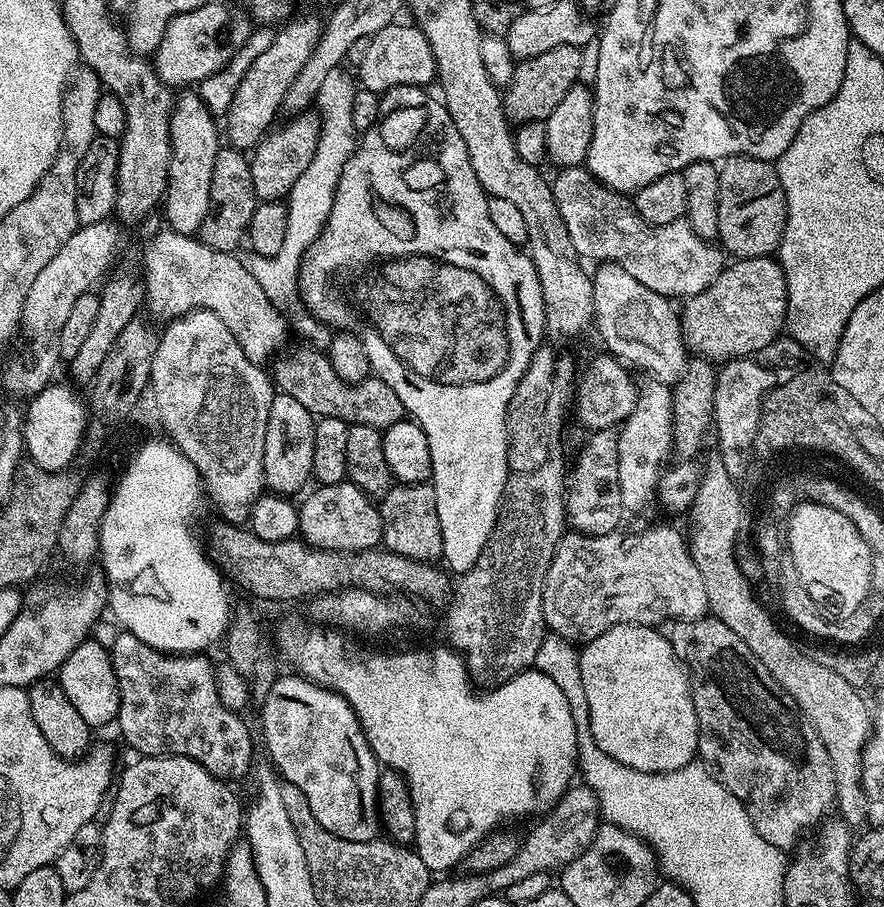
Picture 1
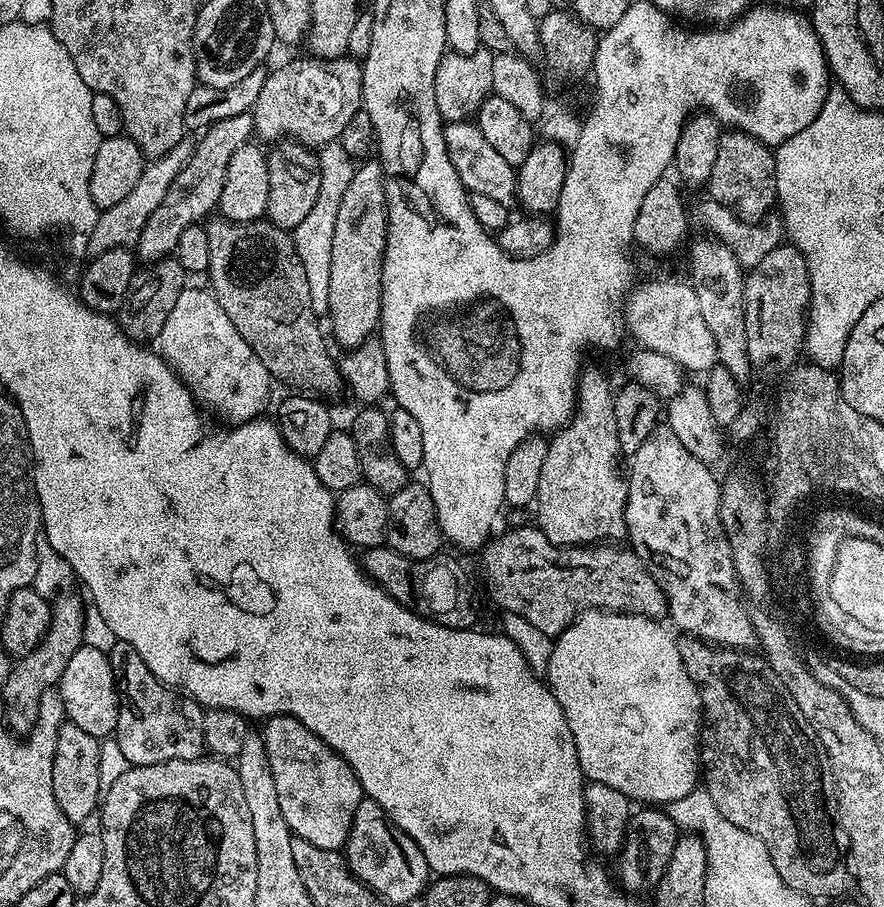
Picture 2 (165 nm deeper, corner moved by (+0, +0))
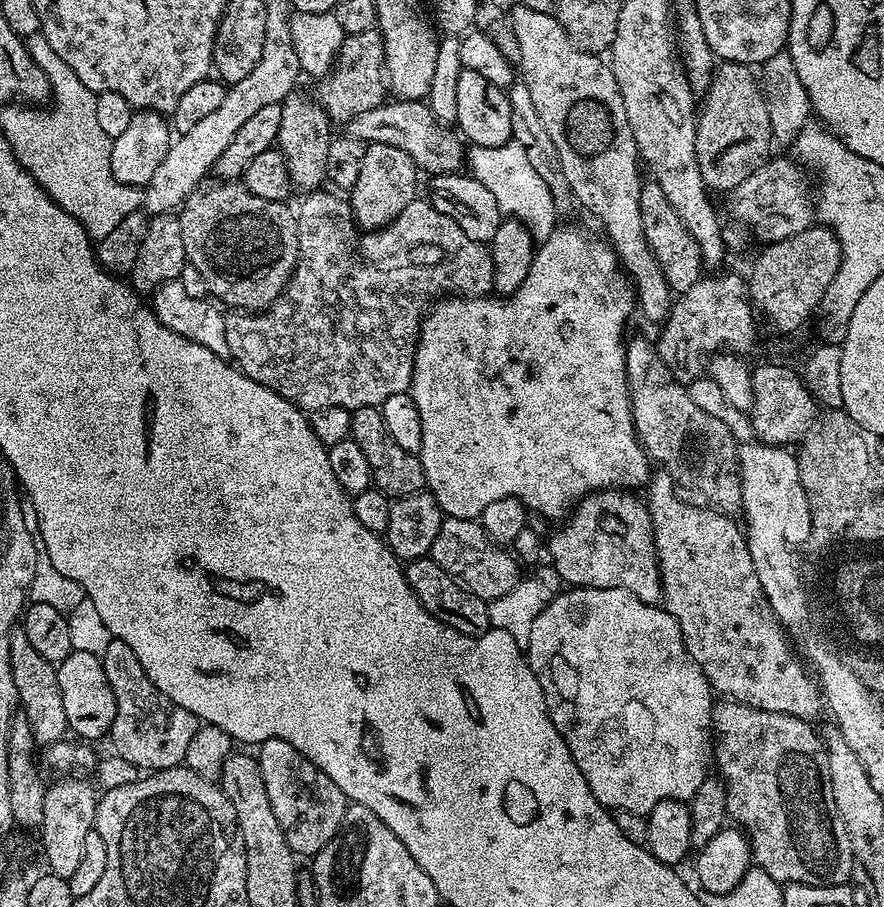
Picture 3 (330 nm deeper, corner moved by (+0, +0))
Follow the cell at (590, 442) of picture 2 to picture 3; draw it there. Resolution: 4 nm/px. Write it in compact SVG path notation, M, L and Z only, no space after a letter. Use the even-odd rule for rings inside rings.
M602 488L589 492L559 525L561 528L552 537L547 537L546 556L550 561L550 567L558 570L565 585L573 588L617 588L634 594L634 598L642 602L659 605L662 593L660 564L656 560L654 526L648 513L647 503L643 499L635 500L632 496L635 495L631 491L619 488Z

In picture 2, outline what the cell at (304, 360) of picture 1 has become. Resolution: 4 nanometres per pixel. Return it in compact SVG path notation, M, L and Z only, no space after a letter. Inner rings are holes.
M216 218L213 224L207 225L210 242L210 266L206 279L210 283L210 291L216 297L219 306L226 312L242 338L250 344L259 361L269 372L271 379L289 384L289 389L300 394L311 394L317 398L329 398L342 392L342 377L337 361L332 360L328 348L324 345L324 336L315 332L318 316L311 308L310 284L306 278L306 270L302 266L302 258L298 258L298 250L293 233L287 228L274 226L267 218L254 222L234 222Z

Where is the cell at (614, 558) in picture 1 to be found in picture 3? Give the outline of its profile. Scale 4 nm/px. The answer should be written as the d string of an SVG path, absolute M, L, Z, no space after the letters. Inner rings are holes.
M449 516L442 522L442 530L438 530L438 538L434 538L430 558L450 574L450 578L457 580L467 592L478 594L478 598L483 600L497 600L502 598L522 579L522 568L515 555L507 547L494 544L484 533L483 526L476 520L463 520L457 516Z

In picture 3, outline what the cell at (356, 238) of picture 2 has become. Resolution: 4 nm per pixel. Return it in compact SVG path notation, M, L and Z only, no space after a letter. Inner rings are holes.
M369 144L366 154L362 154L362 170L358 174L358 182L354 182L350 189L352 218L356 221L356 227L366 232L374 232L398 218L398 214L406 210L408 203L417 199L416 175L417 166L410 154L406 154L406 150L398 150L398 146Z

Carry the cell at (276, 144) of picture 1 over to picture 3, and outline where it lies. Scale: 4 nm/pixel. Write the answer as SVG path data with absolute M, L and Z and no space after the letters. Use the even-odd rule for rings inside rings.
M371 28L362 30L362 34L345 36L332 71L319 77L317 84L320 85L314 91L314 99L332 122L353 120L358 114L366 114L366 110L374 110L374 106L385 103L384 40L379 31Z

